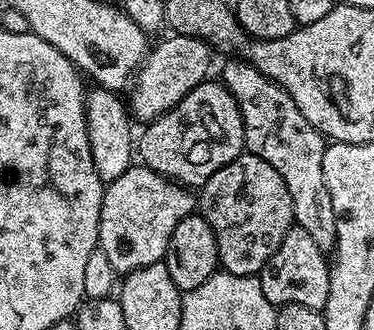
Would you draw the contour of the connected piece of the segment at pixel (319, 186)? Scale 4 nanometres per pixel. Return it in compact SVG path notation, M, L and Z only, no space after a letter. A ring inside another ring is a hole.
M241 59L227 60L230 61L223 66L220 80L238 102L238 109L246 127L246 148L249 155L264 158L266 163L274 167L274 172L280 174L284 186L288 186L293 223L308 230L308 234L315 240L316 246L320 246L322 252L333 253L336 246L336 214L332 214L332 194L328 194L328 186L324 182L324 150L327 141L322 133L314 129L312 122L304 118L300 106L296 106L293 98L275 80L269 80L260 70Z

